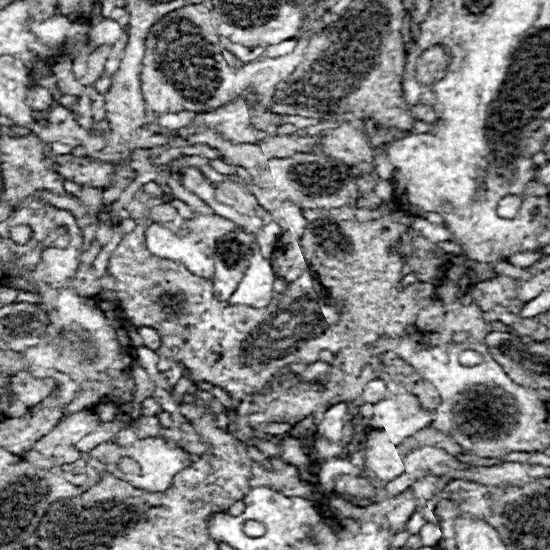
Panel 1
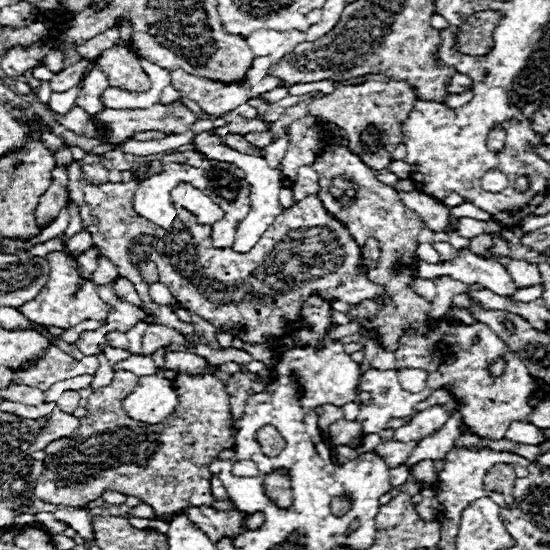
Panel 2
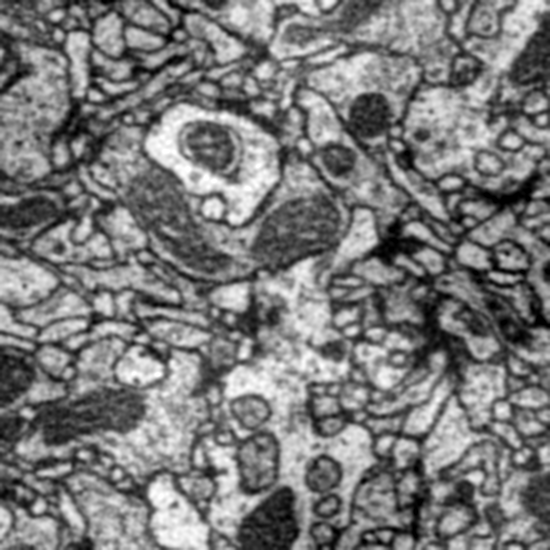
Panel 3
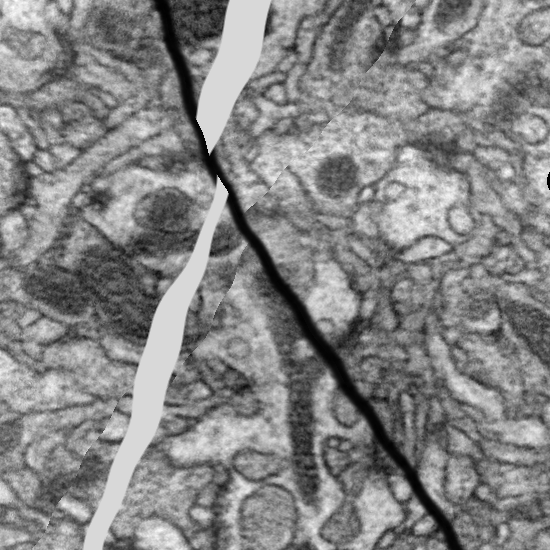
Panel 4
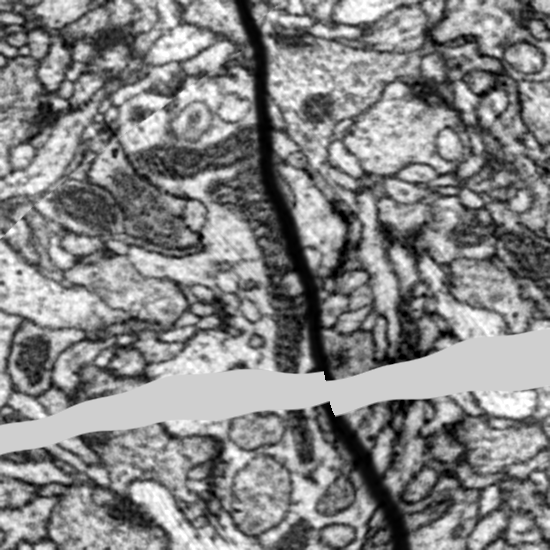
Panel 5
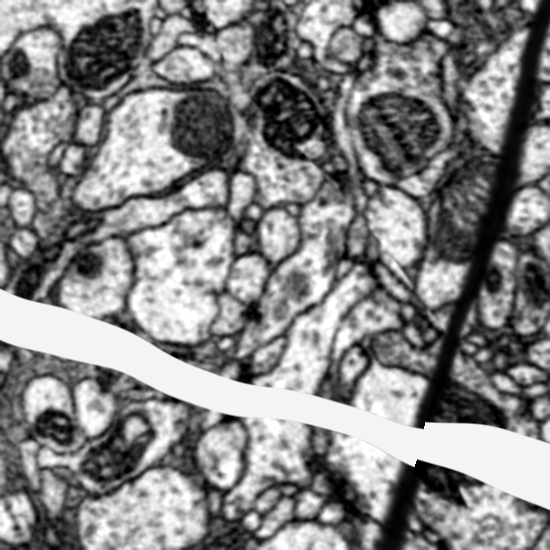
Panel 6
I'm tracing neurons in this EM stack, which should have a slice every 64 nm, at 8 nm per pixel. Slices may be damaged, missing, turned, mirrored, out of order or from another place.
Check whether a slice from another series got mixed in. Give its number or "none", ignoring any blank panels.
6

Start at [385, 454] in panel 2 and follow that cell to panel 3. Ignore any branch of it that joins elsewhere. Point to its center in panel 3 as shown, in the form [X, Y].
[377, 424]

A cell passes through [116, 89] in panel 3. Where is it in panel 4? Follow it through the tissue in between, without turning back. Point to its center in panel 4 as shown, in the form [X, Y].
[43, 158]

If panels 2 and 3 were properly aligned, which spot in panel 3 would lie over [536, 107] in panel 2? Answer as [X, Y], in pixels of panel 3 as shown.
[534, 91]

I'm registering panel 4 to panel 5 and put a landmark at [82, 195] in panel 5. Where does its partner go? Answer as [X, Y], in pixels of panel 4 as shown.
[54, 280]

